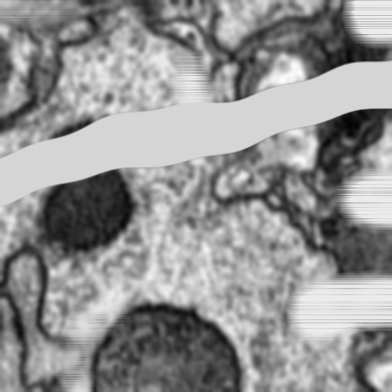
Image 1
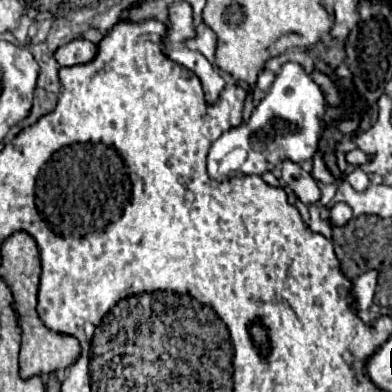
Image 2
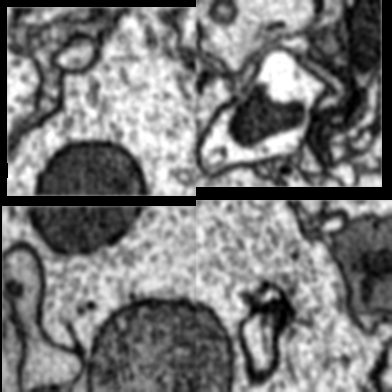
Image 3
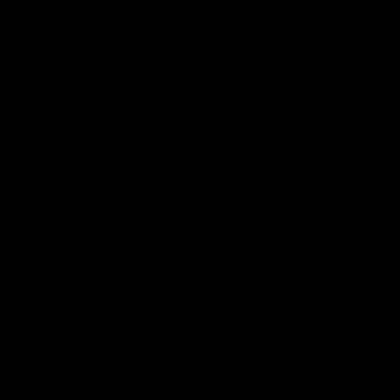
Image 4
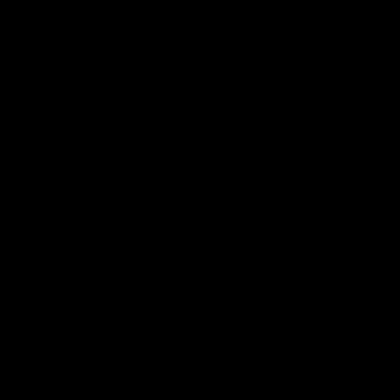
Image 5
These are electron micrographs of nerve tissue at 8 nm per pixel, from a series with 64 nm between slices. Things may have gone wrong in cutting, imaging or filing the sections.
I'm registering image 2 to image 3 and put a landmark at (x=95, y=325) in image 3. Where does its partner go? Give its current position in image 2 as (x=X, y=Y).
(x=94, y=315)

